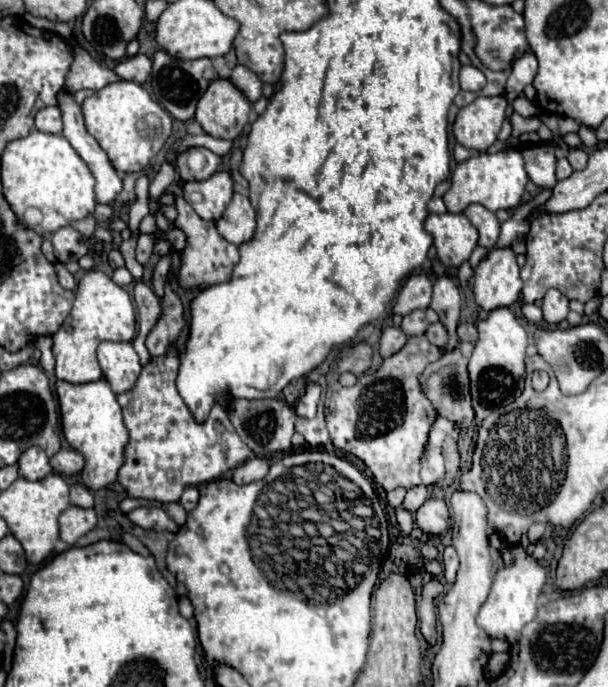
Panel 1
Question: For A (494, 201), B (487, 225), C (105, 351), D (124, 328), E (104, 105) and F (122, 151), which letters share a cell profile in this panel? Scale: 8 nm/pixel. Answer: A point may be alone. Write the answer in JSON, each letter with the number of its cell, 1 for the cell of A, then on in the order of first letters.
{"A":1,"B":2,"C":3,"D":4,"E":5,"F":5}

